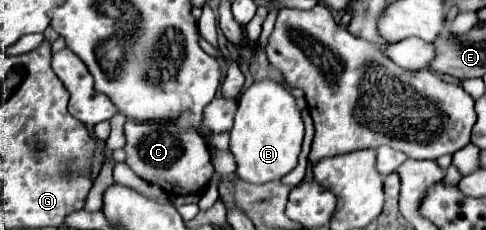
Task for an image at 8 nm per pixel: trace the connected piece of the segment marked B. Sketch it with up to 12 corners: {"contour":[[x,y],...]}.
{"contour":[[254,82],[238,100],[230,152],[250,184],[286,176],[304,122],[290,90]]}

